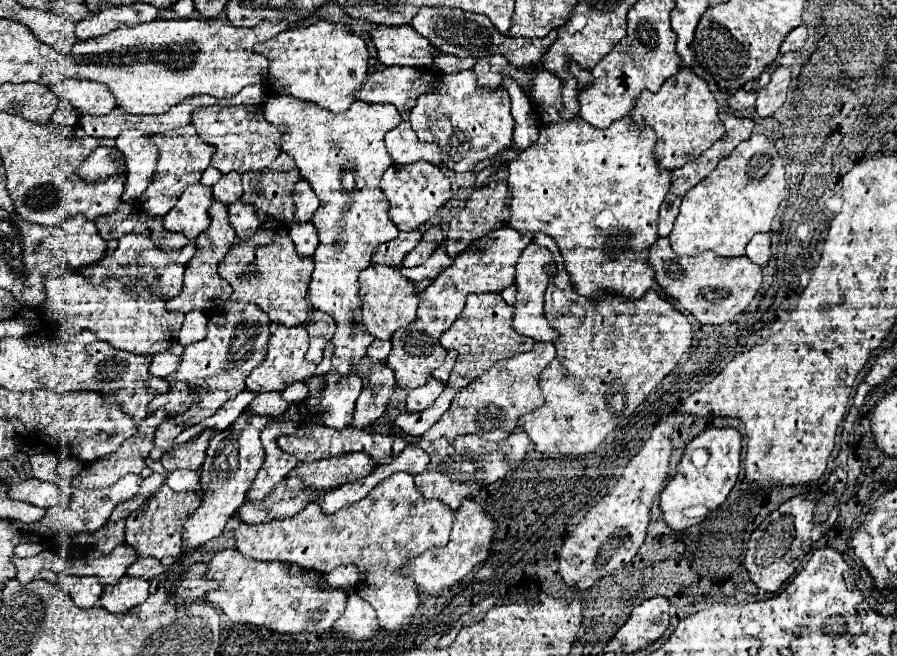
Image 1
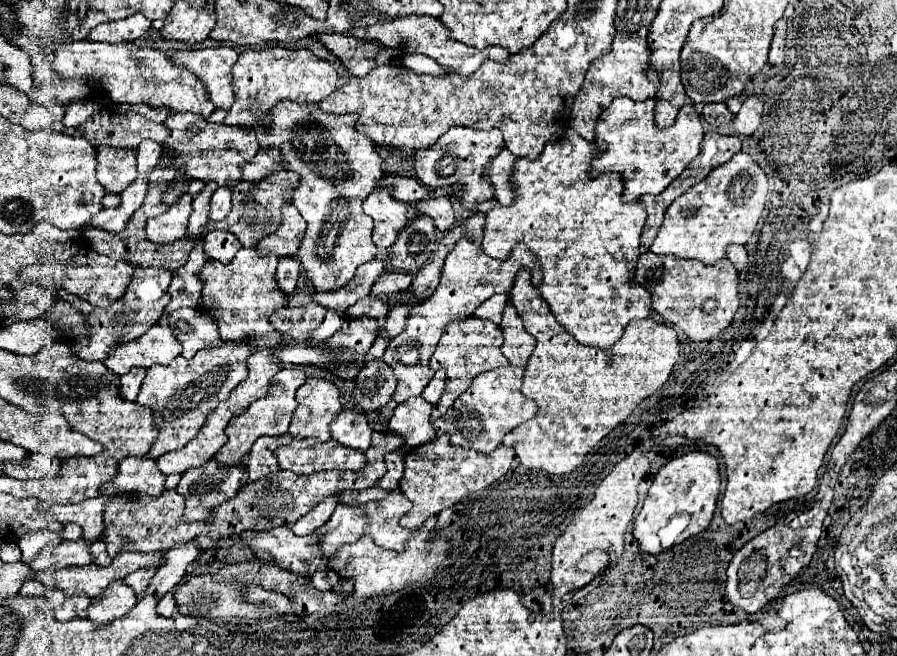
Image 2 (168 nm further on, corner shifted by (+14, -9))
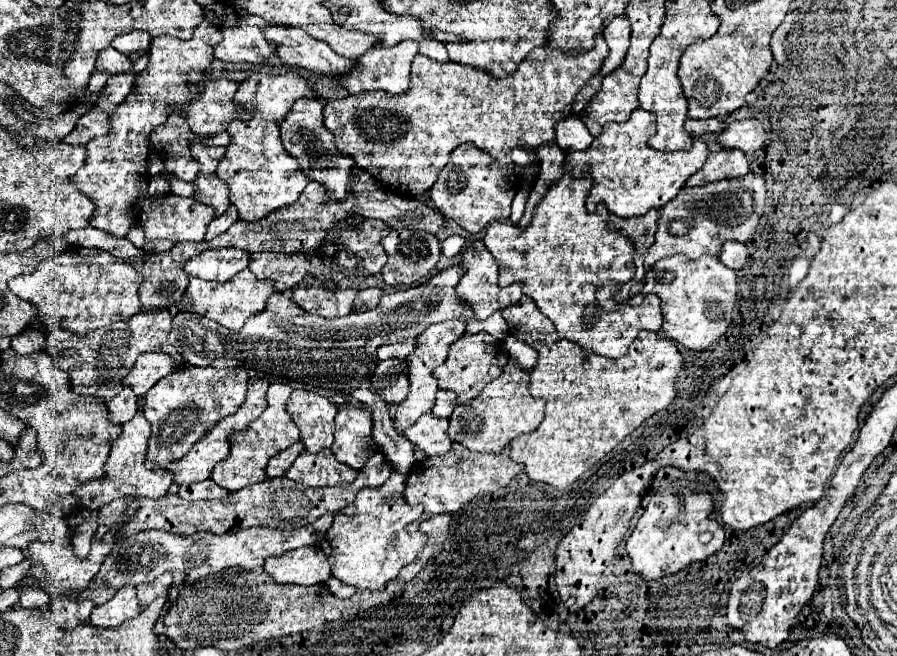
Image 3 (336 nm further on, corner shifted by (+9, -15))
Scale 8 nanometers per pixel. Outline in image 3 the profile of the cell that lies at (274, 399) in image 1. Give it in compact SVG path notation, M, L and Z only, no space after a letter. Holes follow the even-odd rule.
M271 384L269 390L267 390L267 410L249 424L247 430L243 432L233 432L231 434L231 452L227 456L227 460L219 462L215 468L213 468L213 474L211 474L211 480L217 482L221 488L227 488L227 490L241 490L243 486L251 486L251 484L257 484L257 482L263 482L265 480L265 466L267 466L267 460L277 454L279 450L295 444L299 440L299 428L297 424L291 420L289 412L287 412L287 400L291 396L291 386L289 384Z

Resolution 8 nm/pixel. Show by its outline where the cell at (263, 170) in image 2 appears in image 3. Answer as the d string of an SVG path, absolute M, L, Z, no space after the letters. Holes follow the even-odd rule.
M257 70L239 84L239 90L233 98L235 106L255 112L249 122L233 120L229 124L227 130L233 140L227 148L227 154L217 166L217 176L227 182L229 200L239 210L241 220L253 222L281 206L293 204L309 182L301 172L297 160L287 154L279 140L279 120L283 120L283 116L291 112L295 100L299 98L315 98L323 102L323 98L309 86L309 82L291 70L277 74Z

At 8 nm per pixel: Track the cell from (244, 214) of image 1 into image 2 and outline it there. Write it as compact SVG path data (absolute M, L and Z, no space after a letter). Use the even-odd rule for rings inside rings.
M214 230L204 238L204 252L206 260L218 260L222 264L230 264L242 244L234 238L234 234L226 230Z

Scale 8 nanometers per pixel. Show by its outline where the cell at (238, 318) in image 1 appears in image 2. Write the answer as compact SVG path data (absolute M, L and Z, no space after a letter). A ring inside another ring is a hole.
M224 342L222 348L202 350L192 360L178 356L168 366L152 366L146 372L136 398L140 406L148 406L154 412L154 426L158 428L158 438L154 440L146 458L156 460L166 452L186 446L202 428L206 414L210 414L210 410L214 410L220 402L228 400L230 392L246 380L246 358L250 354L252 348L246 344Z

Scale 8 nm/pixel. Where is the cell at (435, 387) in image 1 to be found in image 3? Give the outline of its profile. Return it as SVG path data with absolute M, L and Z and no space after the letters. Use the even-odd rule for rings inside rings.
M425 412L411 428L407 428L403 436L409 442L413 442L413 446L419 448L423 454L441 456L447 454L451 448L447 428L449 428L447 418L435 418L431 412Z

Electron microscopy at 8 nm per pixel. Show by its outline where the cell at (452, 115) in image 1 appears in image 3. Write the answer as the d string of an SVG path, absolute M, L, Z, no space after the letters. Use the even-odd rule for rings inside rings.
M467 142L451 152L449 164L439 172L437 182L429 190L429 198L435 208L445 214L445 218L453 218L469 234L477 234L487 224L509 218L515 188L515 164L509 154L493 158L489 152L483 152L481 148L475 148L475 144Z

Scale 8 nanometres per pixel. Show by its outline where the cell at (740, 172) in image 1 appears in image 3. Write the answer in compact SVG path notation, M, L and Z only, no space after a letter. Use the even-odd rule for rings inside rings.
M751 172L747 176L721 180L701 188L683 188L675 200L667 202L661 210L657 236L645 256L645 266L649 268L657 260L673 254L685 254L687 258L699 258L703 254L719 256L727 240L749 242L763 216L765 200L765 178Z

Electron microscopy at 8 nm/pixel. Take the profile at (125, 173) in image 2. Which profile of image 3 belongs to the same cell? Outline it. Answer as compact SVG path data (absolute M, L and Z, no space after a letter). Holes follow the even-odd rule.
M203 18L191 40L179 40L175 36L159 36L151 42L149 64L143 74L135 80L137 88L123 100L123 104L111 114L111 132L103 138L95 138L87 144L87 162L75 174L75 184L91 200L95 200L95 212L91 216L91 226L105 230L115 236L127 236L129 226L137 220L149 176L147 176L147 156L149 146L145 136L153 132L159 124L167 120L167 110L175 104L185 104L189 100L187 82L203 84L203 72L209 70L213 60L213 46L223 40L219 26Z

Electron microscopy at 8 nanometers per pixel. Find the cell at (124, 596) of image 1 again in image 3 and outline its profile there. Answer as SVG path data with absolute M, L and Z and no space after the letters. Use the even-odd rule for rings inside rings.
M123 586L107 604L93 608L89 616L89 624L99 626L99 628L115 628L135 618L139 612L141 612L141 604L137 600L135 588Z

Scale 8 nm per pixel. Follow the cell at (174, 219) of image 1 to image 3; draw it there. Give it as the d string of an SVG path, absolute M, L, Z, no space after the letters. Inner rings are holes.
M163 196L157 200L145 200L141 214L139 214L139 222L145 230L145 238L147 240L171 240L171 242L201 242L205 238L205 230L207 224L215 218L215 212L211 206L201 204L193 198L183 198L183 196Z

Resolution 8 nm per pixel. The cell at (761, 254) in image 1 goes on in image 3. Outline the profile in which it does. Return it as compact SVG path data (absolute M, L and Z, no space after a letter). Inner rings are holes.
M729 240L727 244L723 244L723 250L721 250L719 258L721 258L721 262L723 262L725 266L733 268L735 272L741 270L741 268L745 266L745 258L747 258L747 254L745 254L745 244Z

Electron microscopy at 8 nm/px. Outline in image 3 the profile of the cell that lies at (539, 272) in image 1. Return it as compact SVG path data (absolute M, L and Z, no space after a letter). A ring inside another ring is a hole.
M507 336L505 338L505 346L507 346L507 352L511 356L511 360L523 368L525 372L531 372L537 364L537 352L529 346L529 344L523 344L523 340L515 338L515 336Z

